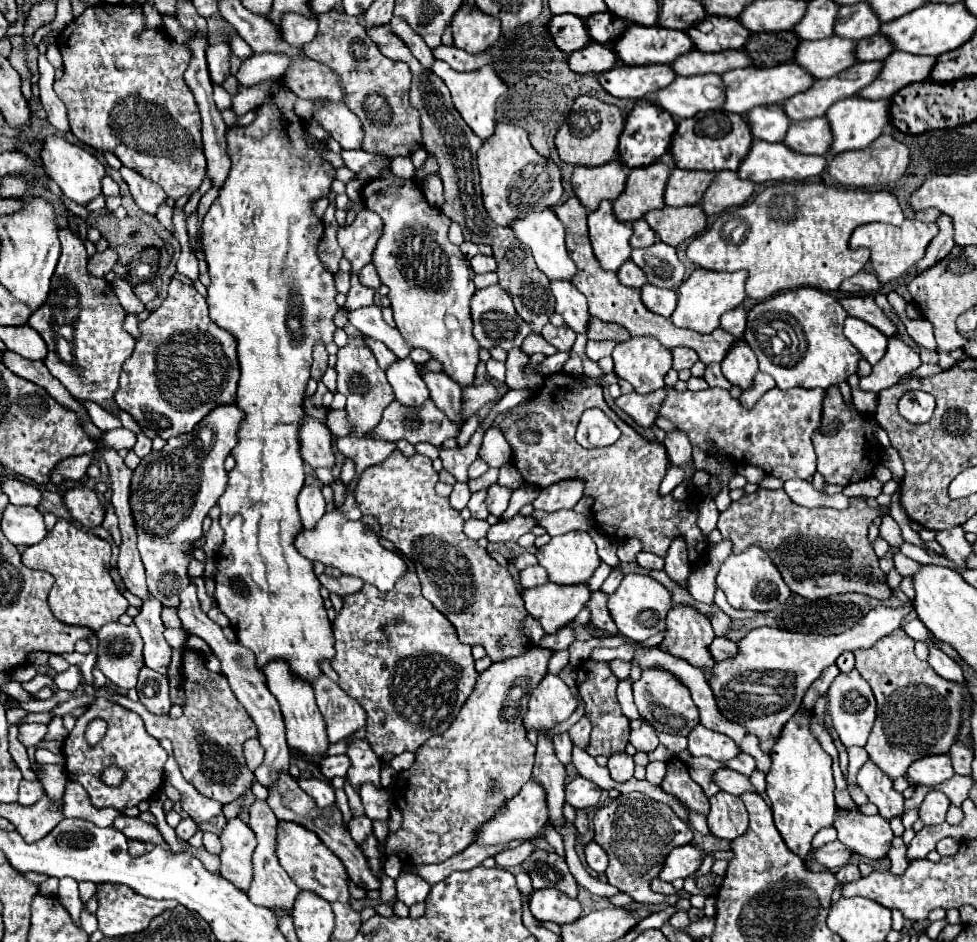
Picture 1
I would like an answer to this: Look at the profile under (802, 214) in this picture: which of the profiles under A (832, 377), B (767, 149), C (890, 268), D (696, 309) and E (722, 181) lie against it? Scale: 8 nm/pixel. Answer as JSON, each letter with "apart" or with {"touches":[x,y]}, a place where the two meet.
{"A":{"touches":[795,288]},"B":{"touches":[797,181]},"C":{"touches":[869,223]},"D":{"touches":[728,271]},"E":{"touches":[731,207]}}

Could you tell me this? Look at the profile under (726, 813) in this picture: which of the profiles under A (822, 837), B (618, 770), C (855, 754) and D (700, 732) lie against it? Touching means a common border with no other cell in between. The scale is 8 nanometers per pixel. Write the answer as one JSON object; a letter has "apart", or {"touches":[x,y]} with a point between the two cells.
{"A":"apart","B":"apart","C":"apart","D":"apart"}

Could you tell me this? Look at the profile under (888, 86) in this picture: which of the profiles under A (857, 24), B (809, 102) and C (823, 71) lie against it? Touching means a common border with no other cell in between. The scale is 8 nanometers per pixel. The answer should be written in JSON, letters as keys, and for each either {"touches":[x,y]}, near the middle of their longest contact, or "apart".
{"A":"apart","B":{"touches":[875,79]},"C":"apart"}

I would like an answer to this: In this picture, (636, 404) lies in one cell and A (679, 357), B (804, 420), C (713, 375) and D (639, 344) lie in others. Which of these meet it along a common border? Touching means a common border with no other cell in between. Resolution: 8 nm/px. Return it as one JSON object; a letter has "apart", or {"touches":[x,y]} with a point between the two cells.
{"A":"apart","B":{"touches":[661,401]},"C":"apart","D":{"touches":[648,392]}}

